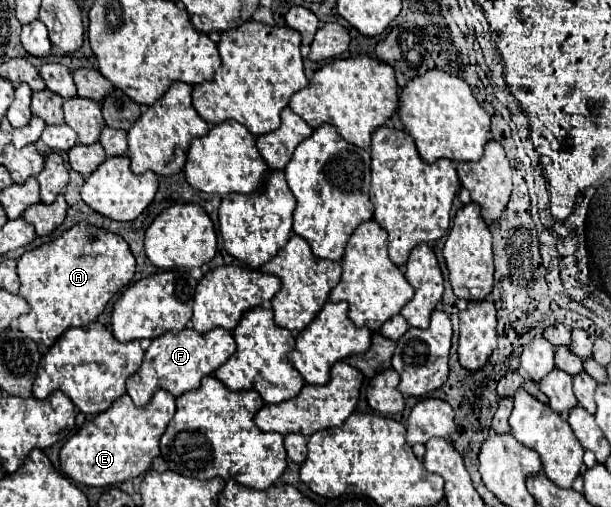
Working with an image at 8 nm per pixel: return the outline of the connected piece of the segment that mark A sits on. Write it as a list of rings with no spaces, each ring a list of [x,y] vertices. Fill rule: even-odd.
[[[77,223],[57,239],[25,251],[17,261],[17,275],[21,279],[19,293],[31,307],[19,317],[19,329],[35,343],[51,347],[69,327],[95,321],[109,299],[129,285],[135,275],[135,257],[117,233],[91,223]]]

